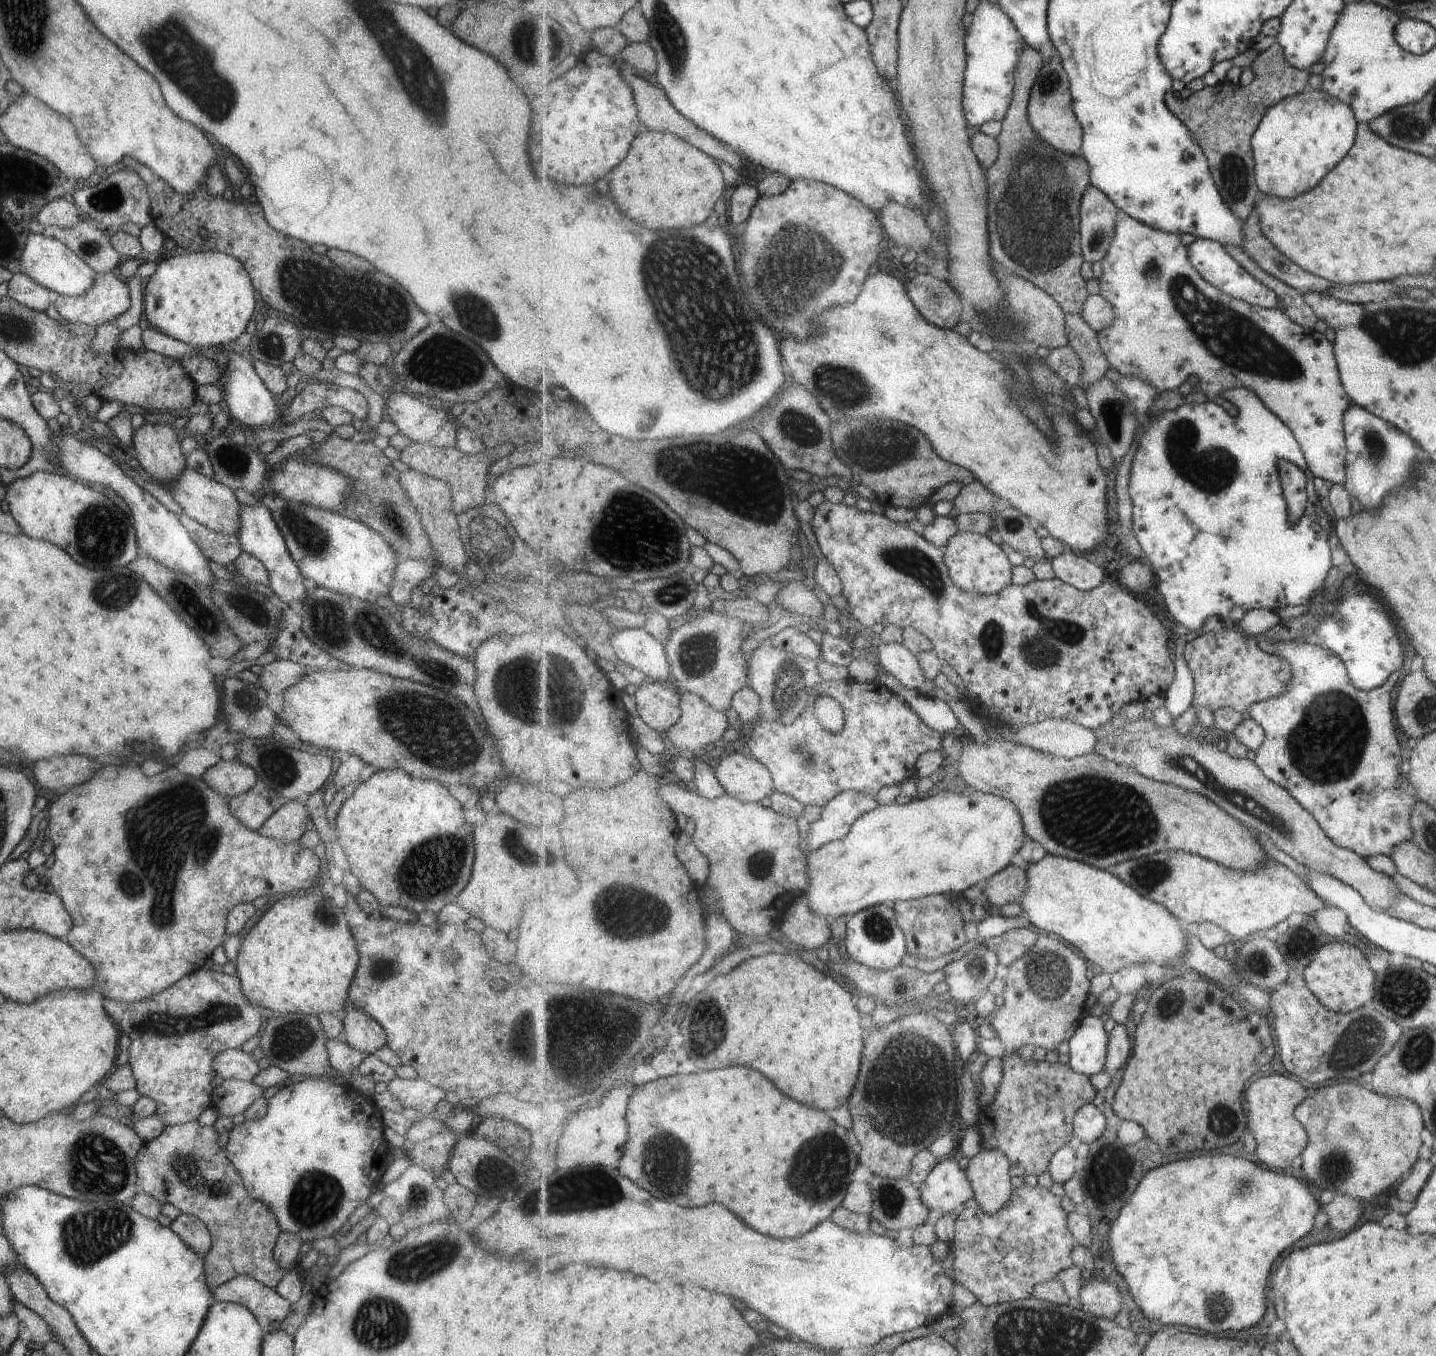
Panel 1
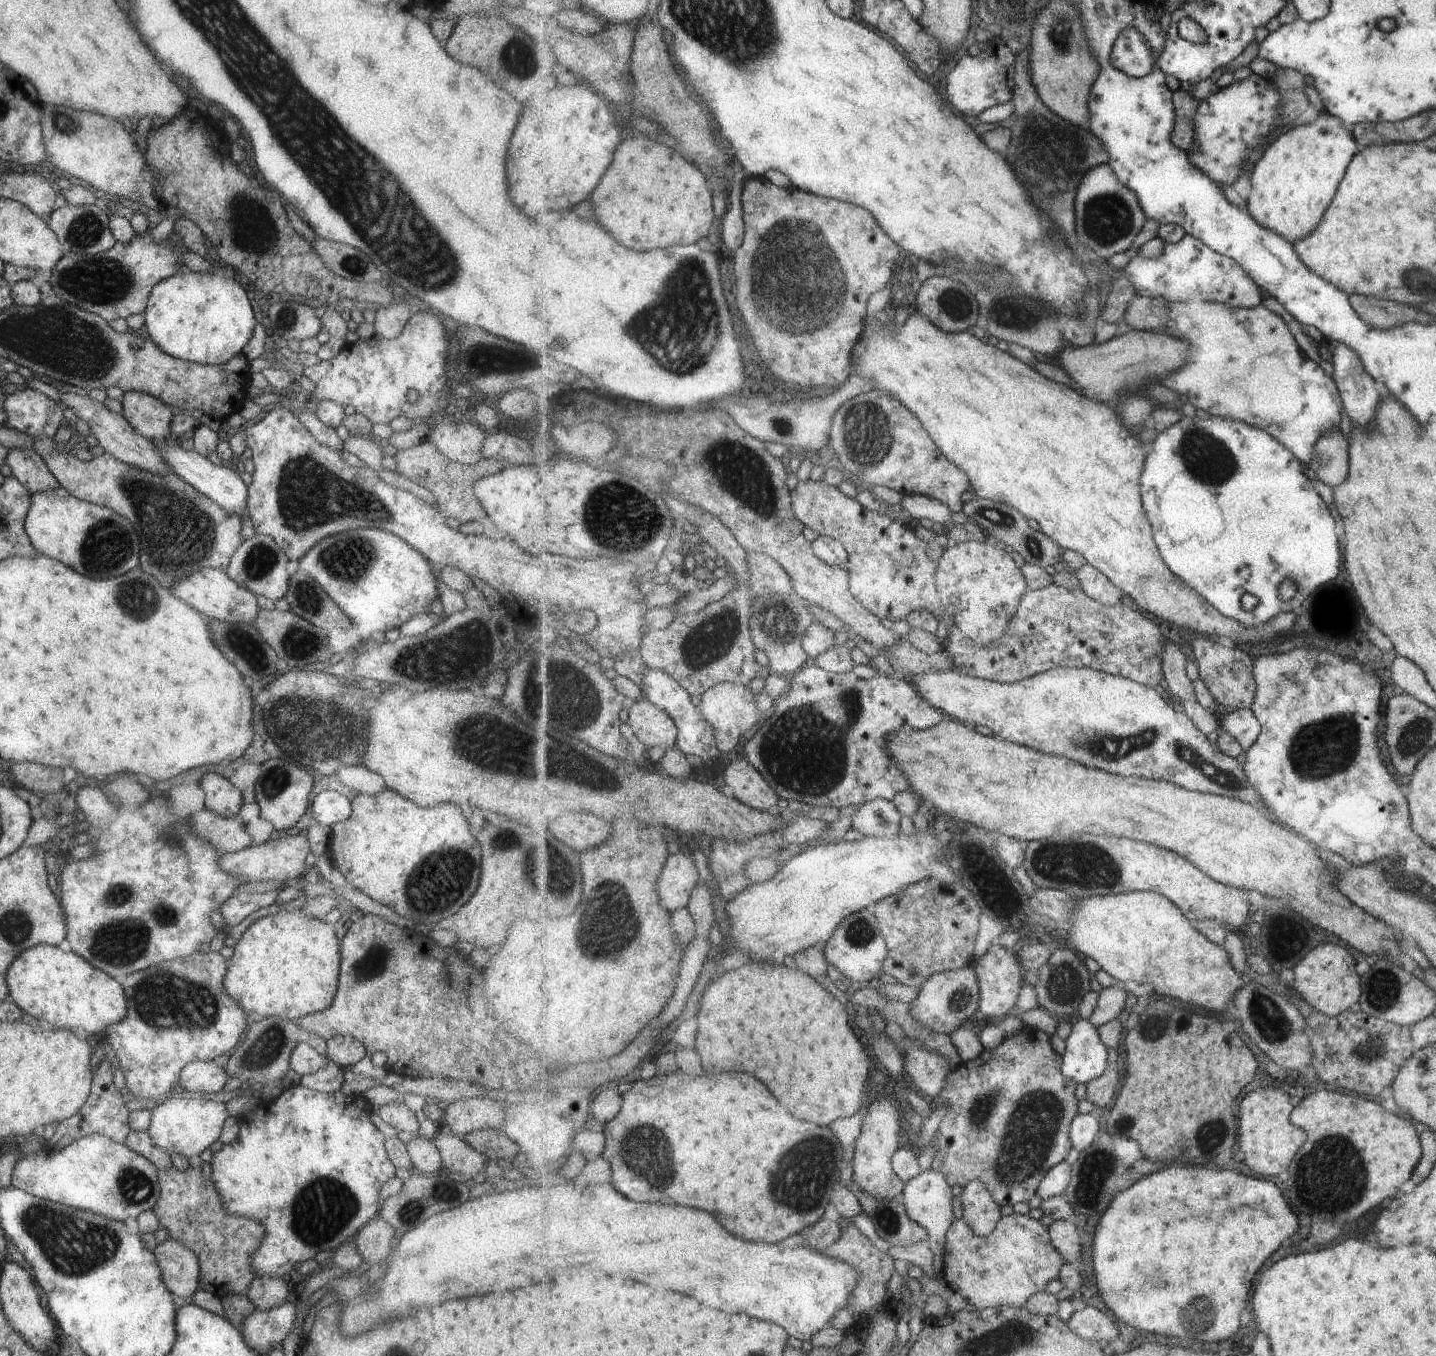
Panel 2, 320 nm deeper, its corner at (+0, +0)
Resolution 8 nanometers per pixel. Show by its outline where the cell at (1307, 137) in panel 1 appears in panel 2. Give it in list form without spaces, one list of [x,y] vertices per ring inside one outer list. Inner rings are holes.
[[[1321,112],[1313,123],[1279,133],[1253,166],[1245,210],[1259,226],[1281,235],[1292,245],[1311,237],[1325,218],[1329,202],[1355,152],[1354,146],[1350,129],[1327,112]]]

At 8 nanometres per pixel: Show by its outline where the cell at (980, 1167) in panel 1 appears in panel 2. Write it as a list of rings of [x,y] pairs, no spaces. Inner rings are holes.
[[[971,1181],[962,1190],[964,1218],[974,1233],[988,1237],[995,1232],[1001,1218],[1001,1205],[981,1181]]]

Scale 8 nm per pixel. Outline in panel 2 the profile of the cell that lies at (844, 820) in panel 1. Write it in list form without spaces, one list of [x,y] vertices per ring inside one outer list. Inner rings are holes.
[[[878,799],[860,805],[851,819],[853,827],[866,838],[891,838],[901,834],[903,815],[895,803],[887,799]]]

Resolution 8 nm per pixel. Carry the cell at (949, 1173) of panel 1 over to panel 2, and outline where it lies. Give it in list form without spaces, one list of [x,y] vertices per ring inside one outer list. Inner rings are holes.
[[[929,1169],[923,1171],[919,1176],[908,1180],[904,1186],[904,1193],[900,1197],[905,1203],[911,1220],[923,1225],[929,1233],[929,1245],[934,1252],[936,1269],[942,1274],[945,1270],[944,1256],[947,1254],[946,1242],[948,1241],[949,1229],[954,1225],[956,1213],[954,1212],[953,1190],[944,1174]]]

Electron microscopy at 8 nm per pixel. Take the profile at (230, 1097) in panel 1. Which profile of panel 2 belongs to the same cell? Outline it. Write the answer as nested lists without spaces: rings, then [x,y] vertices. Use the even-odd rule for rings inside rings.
[[[176,1094],[167,1097],[161,1104],[151,1110],[150,1119],[145,1132],[151,1142],[162,1148],[171,1156],[172,1153],[182,1155],[186,1159],[201,1154],[221,1132],[221,1125],[228,1116],[221,1102],[201,1100],[199,1098],[180,1098]]]

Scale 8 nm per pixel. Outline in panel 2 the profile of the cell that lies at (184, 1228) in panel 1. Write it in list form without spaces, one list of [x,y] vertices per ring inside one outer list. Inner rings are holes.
[[[166,1239],[153,1252],[165,1288],[177,1298],[188,1299],[198,1288],[198,1260],[179,1241]]]

